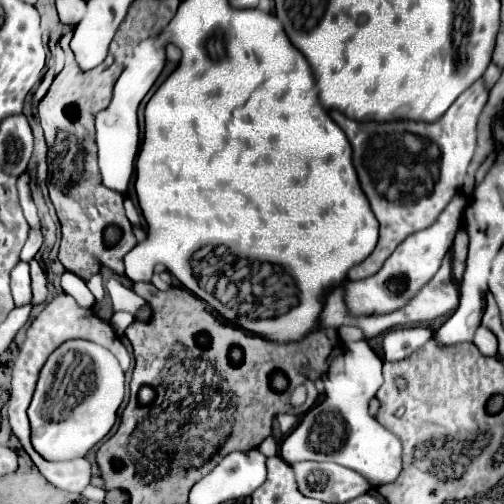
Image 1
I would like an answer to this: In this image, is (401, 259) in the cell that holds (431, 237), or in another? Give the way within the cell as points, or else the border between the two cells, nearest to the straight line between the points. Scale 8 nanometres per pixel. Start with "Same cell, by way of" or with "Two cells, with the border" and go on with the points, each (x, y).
Same cell, by way of (416, 249)

